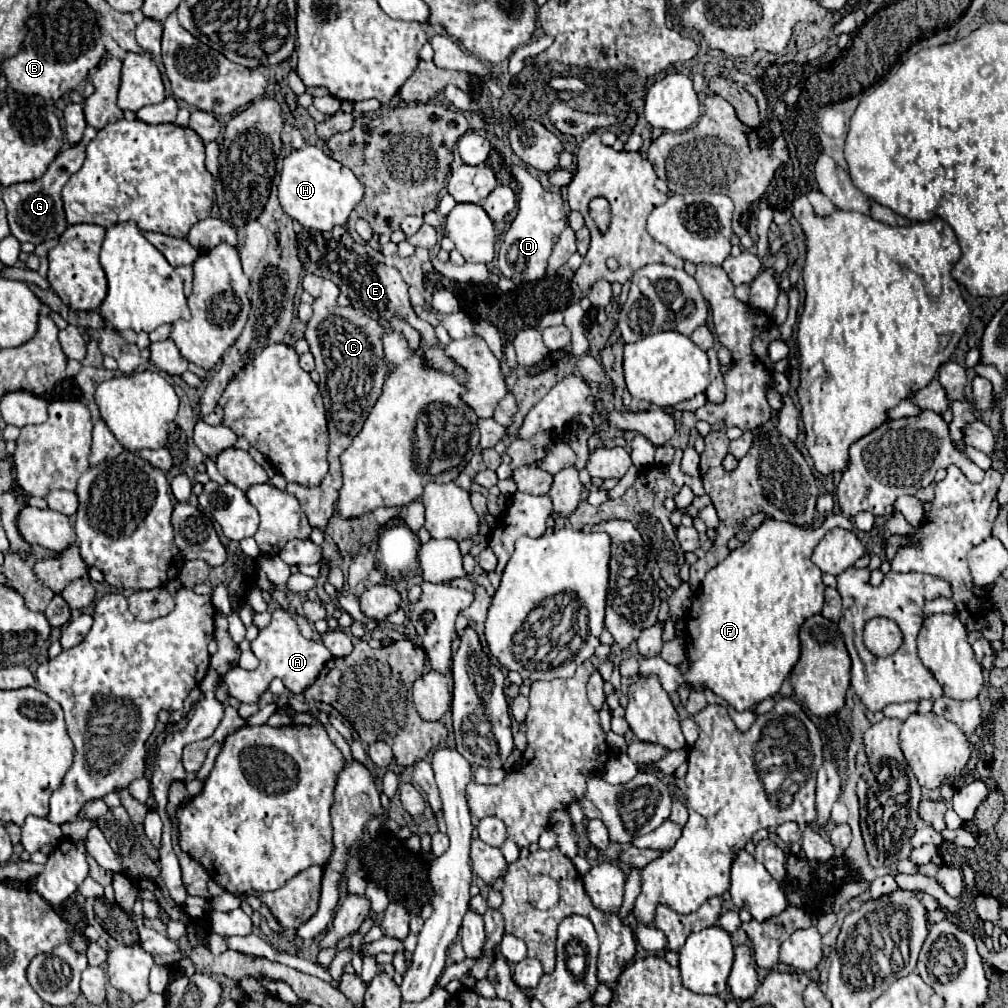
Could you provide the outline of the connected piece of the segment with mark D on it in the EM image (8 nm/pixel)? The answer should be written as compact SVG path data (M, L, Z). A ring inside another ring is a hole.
M511 166L511 172L523 188L519 192L517 218L513 220L513 224L509 226L509 230L505 232L501 240L501 248L497 254L497 266L503 276L519 284L519 282L533 282L545 276L551 250L557 244L561 232L567 228L567 214L565 214L565 202L561 194L545 190L537 178L533 178L527 170L519 166Z

